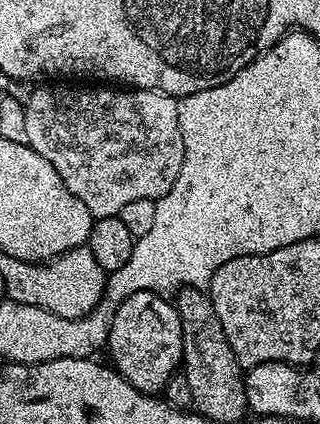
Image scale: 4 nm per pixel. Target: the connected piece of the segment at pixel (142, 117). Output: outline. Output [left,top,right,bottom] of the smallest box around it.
[23,86,184,218]

